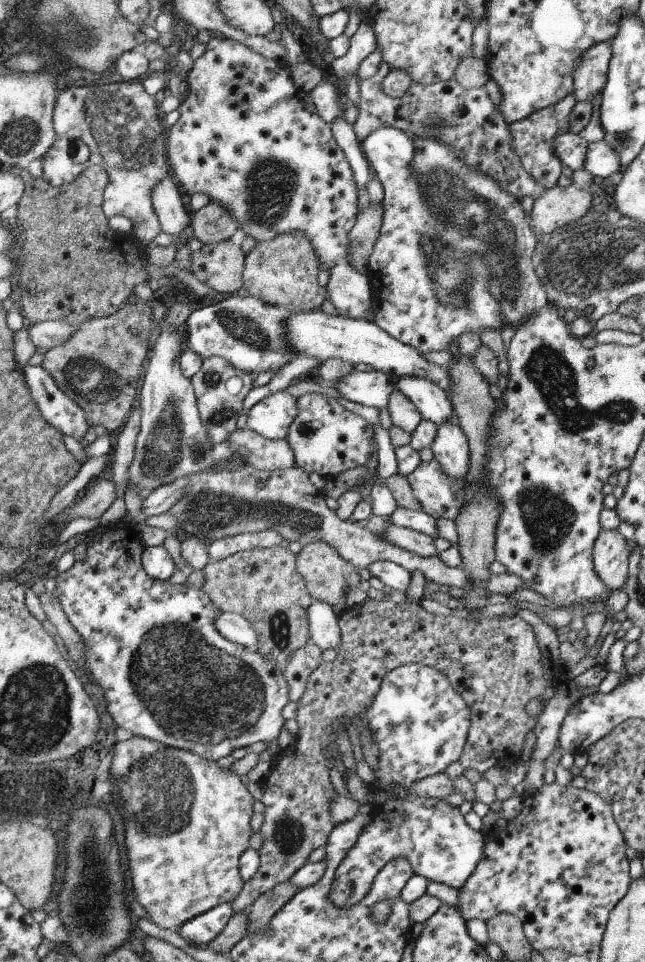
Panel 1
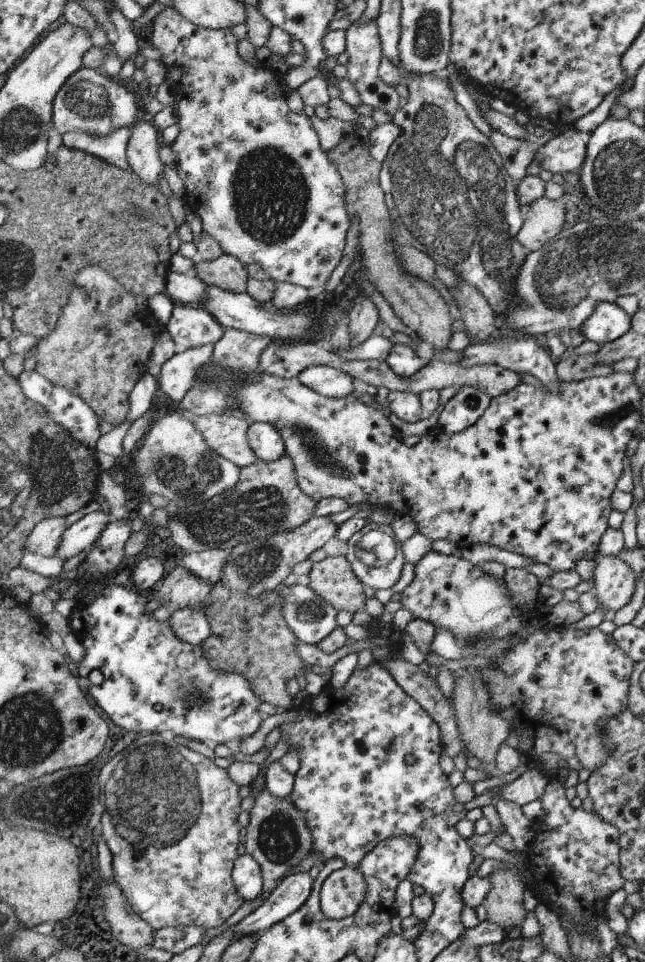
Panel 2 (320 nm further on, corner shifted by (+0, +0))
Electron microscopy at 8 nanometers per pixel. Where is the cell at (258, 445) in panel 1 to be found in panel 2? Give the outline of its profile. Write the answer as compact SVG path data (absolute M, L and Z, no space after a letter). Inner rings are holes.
M207 414L193 417L194 425L212 451L231 460L241 468L256 462L257 456L251 449L247 431L250 425L244 418L228 414Z

